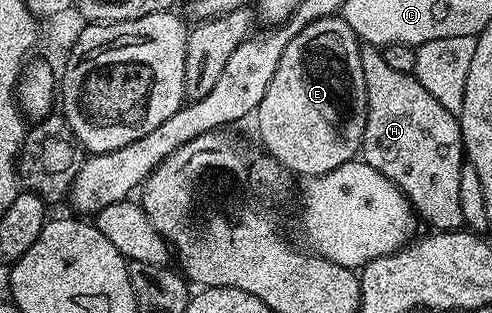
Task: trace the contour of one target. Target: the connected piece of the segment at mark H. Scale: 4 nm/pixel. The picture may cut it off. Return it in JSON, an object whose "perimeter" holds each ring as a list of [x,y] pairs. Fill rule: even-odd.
{"perimeter":[[[361,44],[362,75],[368,84],[368,114],[364,128],[362,160],[382,171],[390,183],[394,183],[406,195],[416,211],[416,216],[436,231],[456,231],[464,225],[462,202],[458,200],[458,179],[462,179],[462,167],[466,164],[464,140],[460,130],[460,118],[446,111],[415,75],[394,71],[386,64],[383,52],[375,45]]]}

